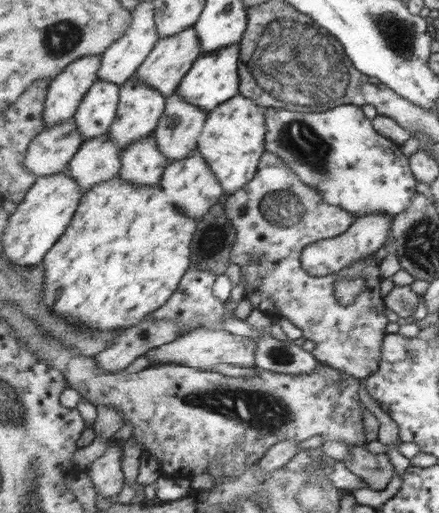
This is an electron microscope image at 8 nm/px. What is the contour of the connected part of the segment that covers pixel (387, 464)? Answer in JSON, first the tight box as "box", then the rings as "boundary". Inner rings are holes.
{"box":[343,446,396,490],"boundary":[[[349,446],[350,457],[343,460],[356,476],[361,477],[372,490],[385,490],[396,476],[395,466],[386,453],[375,454],[366,446]]]}

